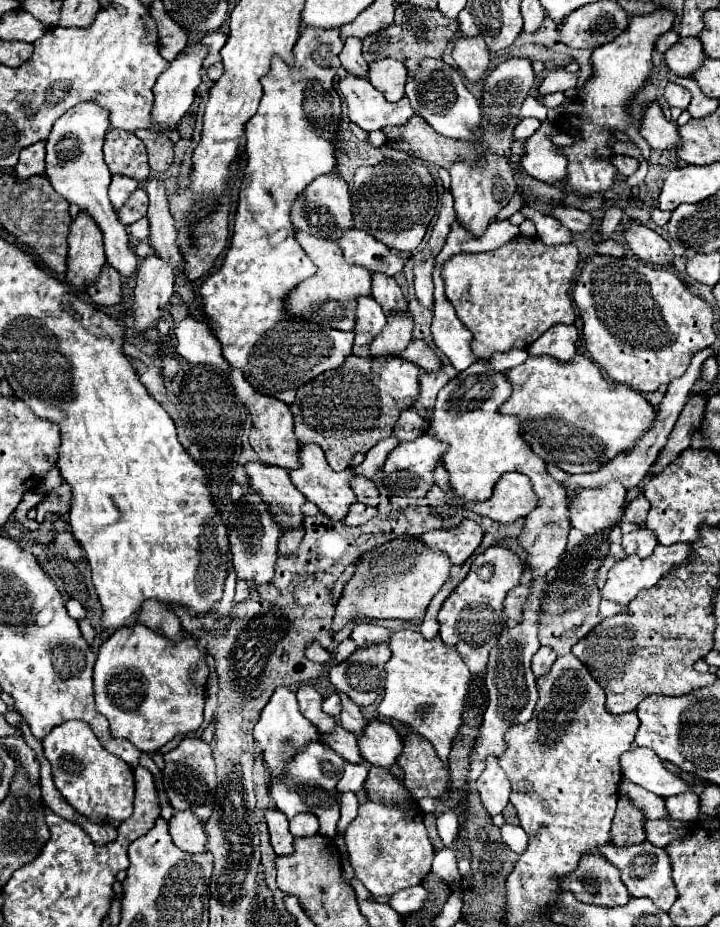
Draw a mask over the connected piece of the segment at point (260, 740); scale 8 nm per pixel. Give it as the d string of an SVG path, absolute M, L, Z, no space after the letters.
M277 688L273 692L273 698L263 708L259 722L255 724L253 738L255 738L255 744L261 748L263 760L269 768L271 782L277 782L281 776L287 774L287 764L295 758L295 754L301 752L309 742L319 740L319 730L317 730L317 726L313 726L313 722L309 722L299 712L295 692L289 688Z

